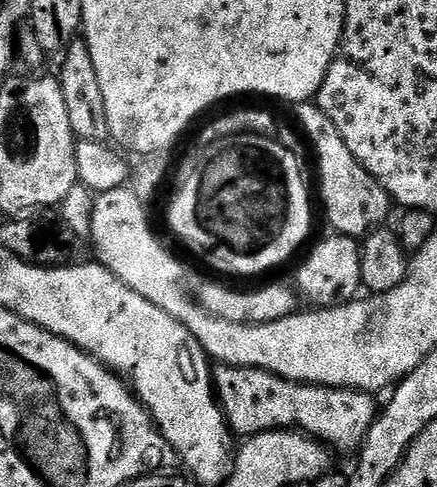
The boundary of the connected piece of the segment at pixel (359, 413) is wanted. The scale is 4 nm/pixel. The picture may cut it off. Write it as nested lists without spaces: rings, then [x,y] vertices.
[[[217,365],[214,370],[214,389],[220,409],[224,411],[224,417],[228,419],[228,425],[236,436],[251,436],[267,430],[295,428],[323,442],[333,451],[356,452],[364,445],[364,437],[378,417],[378,406],[376,410],[376,402],[372,399],[375,397],[367,390],[351,390],[342,386],[309,386],[306,382],[292,382],[288,378],[271,374],[269,370],[249,366]]]

